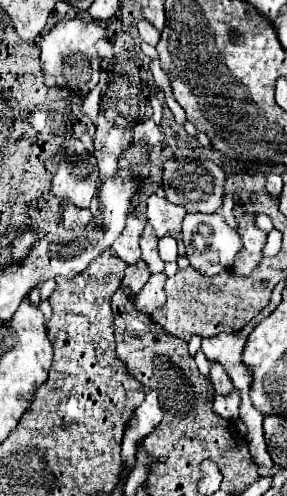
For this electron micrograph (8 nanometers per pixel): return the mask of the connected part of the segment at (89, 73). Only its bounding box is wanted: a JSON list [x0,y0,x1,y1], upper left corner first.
[41,18,105,96]

